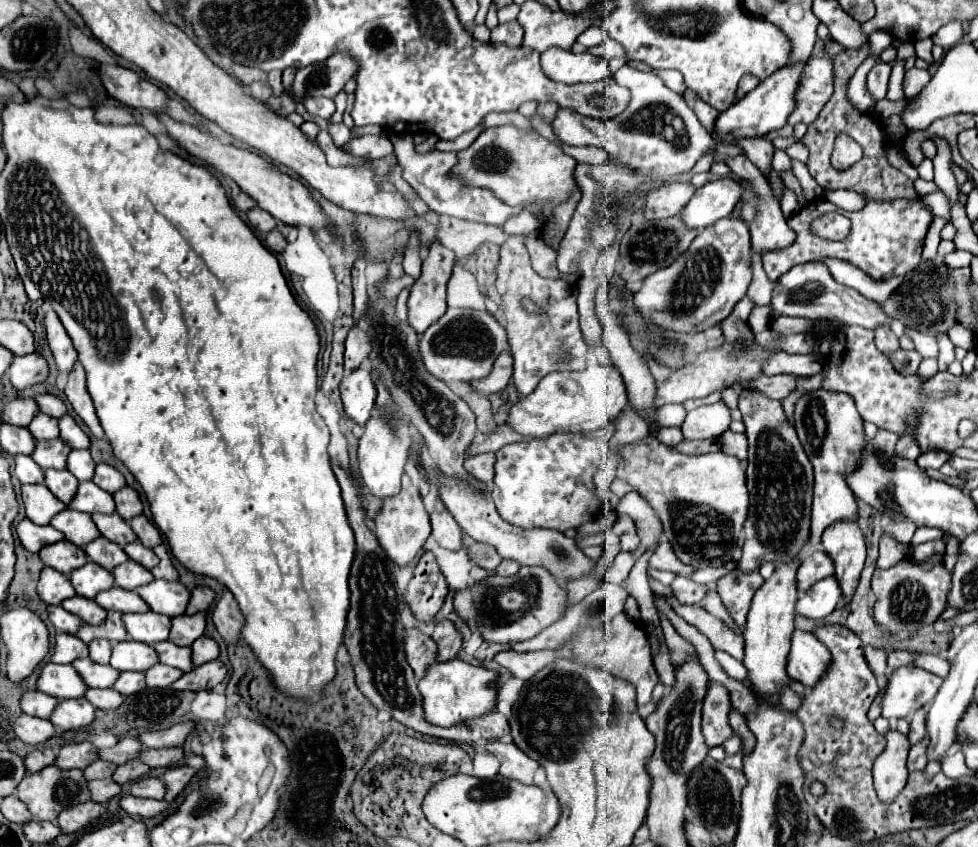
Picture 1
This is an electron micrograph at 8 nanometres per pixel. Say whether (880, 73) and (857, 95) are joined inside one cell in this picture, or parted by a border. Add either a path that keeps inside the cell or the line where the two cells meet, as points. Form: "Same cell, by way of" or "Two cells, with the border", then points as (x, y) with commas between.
Two cells, with the border (872, 67), (867, 76), (865, 88), (870, 92), (870, 95), (877, 102)

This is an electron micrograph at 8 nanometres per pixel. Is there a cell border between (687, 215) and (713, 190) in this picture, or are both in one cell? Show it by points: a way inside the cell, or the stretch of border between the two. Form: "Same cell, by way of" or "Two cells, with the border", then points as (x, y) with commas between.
Same cell, by way of (703, 202)

